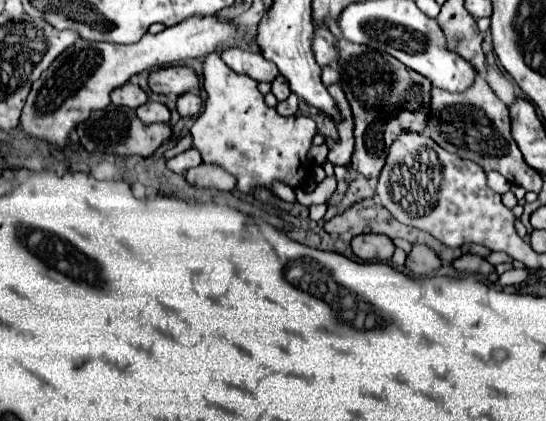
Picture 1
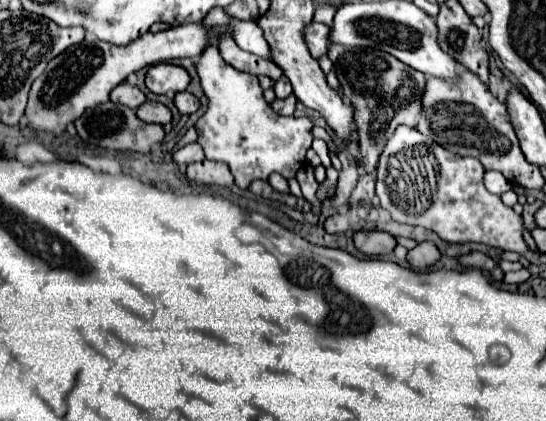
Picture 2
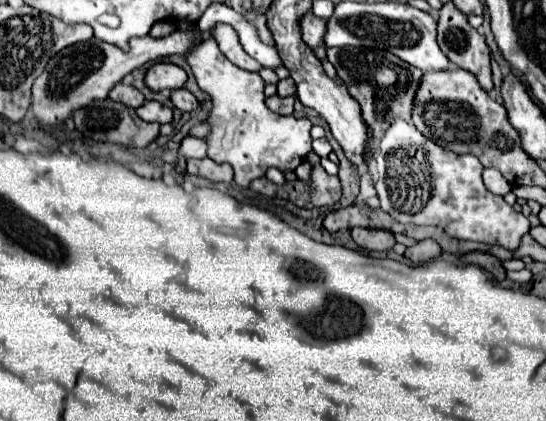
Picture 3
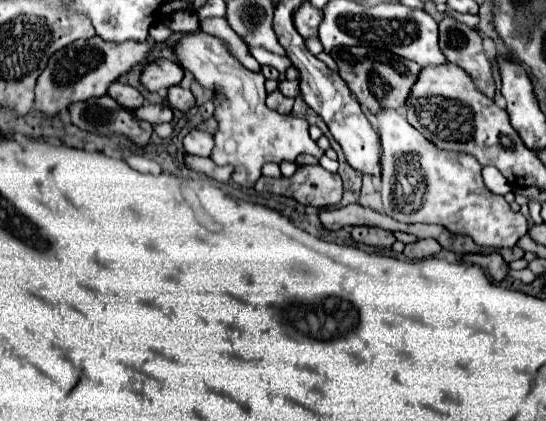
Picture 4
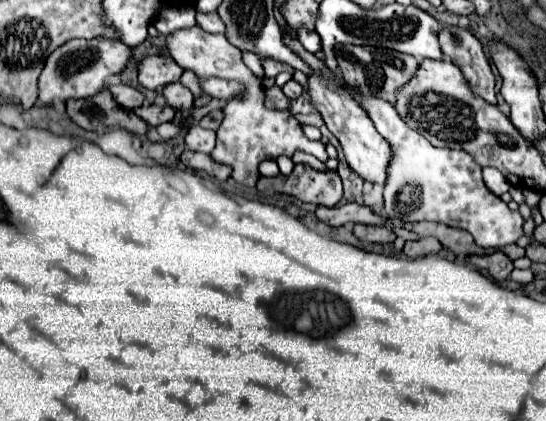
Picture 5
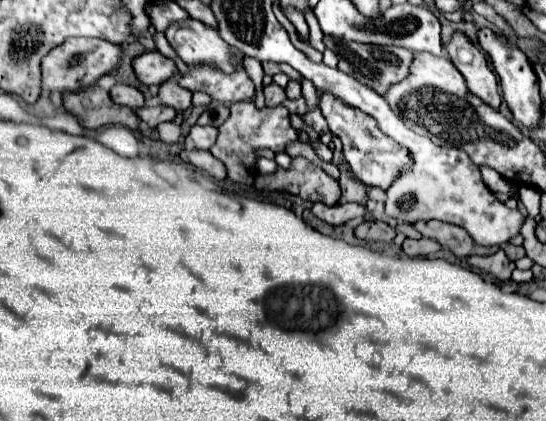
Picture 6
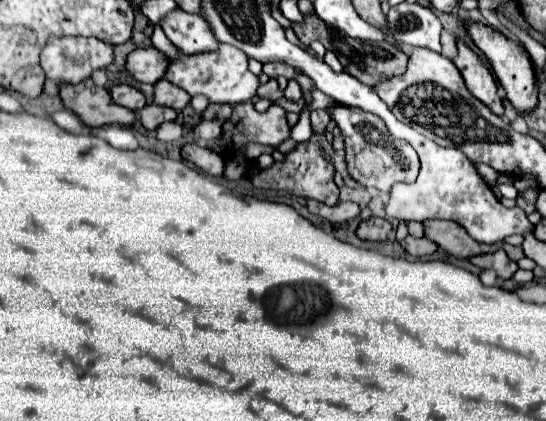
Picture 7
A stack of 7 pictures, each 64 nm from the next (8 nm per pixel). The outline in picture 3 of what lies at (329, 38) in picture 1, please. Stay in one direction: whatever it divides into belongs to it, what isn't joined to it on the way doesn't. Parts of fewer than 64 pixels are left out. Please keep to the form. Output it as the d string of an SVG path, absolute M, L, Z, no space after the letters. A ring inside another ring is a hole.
M306 12L300 18L300 32L302 32L302 40L310 46L316 48L322 44L322 36L324 36L324 18L314 16L312 12Z

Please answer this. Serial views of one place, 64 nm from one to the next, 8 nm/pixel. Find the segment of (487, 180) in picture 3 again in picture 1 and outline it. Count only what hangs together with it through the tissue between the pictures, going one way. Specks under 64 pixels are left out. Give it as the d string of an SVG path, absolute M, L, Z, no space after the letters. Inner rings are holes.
M488 172L486 176L488 176L488 186L490 186L494 192L504 194L504 192L510 190L510 184L508 184L508 180L506 180L502 174L498 174L498 172Z

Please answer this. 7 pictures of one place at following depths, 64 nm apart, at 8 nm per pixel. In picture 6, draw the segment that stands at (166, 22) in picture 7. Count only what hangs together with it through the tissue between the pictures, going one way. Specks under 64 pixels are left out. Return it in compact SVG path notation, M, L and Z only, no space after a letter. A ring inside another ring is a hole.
M194 18L170 24L164 34L186 64L218 64L218 68L224 68L224 72L232 72L234 64L230 52L242 56L242 52L224 44L214 28Z

